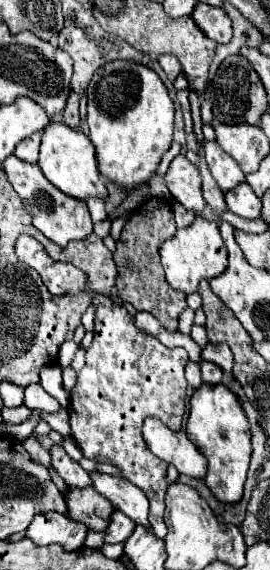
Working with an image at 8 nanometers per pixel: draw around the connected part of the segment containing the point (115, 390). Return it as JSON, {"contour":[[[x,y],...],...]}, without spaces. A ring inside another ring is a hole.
{"contour":[[[101,293],[91,295],[91,305],[95,307],[95,335],[93,343],[85,353],[85,367],[77,373],[77,383],[69,393],[69,423],[71,423],[71,437],[81,447],[83,455],[87,459],[95,459],[99,463],[111,463],[123,471],[123,477],[131,483],[135,483],[149,499],[149,523],[153,527],[153,533],[163,539],[167,533],[167,527],[163,523],[163,511],[165,511],[165,491],[167,491],[167,463],[163,463],[159,457],[155,457],[141,435],[143,419],[153,415],[159,417],[169,429],[181,429],[181,419],[185,413],[185,399],[187,380],[185,367],[187,365],[187,353],[179,347],[169,349],[163,347],[155,337],[143,335],[135,329],[133,317],[127,313],[125,307],[119,307],[111,303],[109,297]]]}

